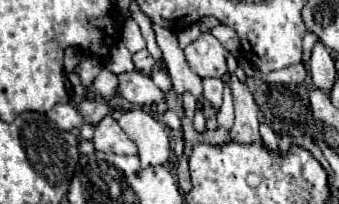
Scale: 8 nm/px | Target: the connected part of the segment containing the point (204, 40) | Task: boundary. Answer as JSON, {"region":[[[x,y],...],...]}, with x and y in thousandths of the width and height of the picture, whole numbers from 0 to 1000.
{"region":[[[596,162],[578,201],[566,201],[549,240],[549,299],[560,338],[584,377],[655,377],[667,338],[667,240],[649,221],[649,201],[625,162]]]}

